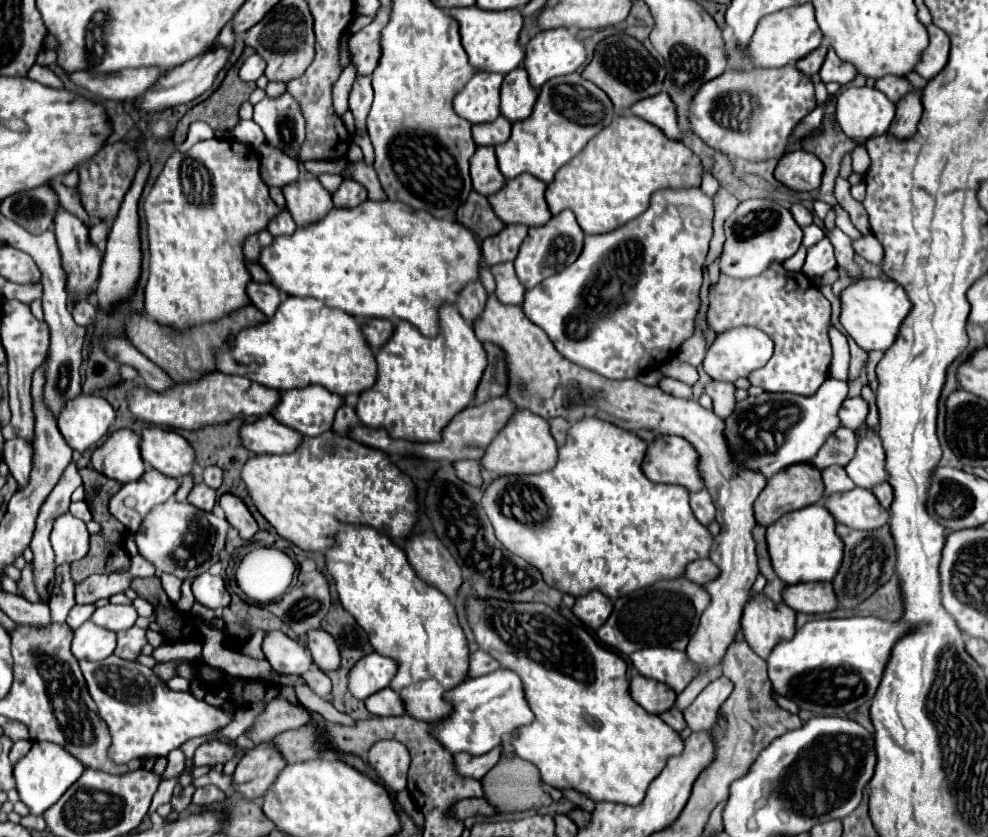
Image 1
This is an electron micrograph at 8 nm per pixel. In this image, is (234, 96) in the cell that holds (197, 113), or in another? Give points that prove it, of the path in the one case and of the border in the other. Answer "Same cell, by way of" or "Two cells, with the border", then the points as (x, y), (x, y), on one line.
Same cell, by way of (209, 109)

